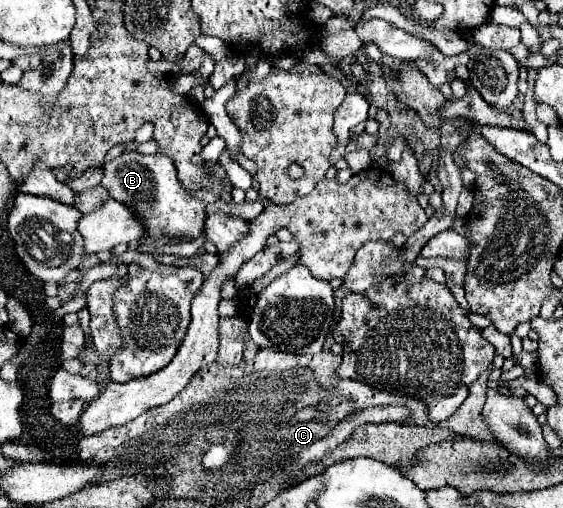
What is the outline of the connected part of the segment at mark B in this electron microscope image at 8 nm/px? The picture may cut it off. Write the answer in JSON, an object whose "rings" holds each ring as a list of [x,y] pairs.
{"rings":[[[126,151],[104,163],[102,171],[102,187],[106,187],[114,199],[124,201],[124,205],[132,205],[138,217],[142,217],[148,235],[152,237],[170,237],[186,241],[200,237],[206,221],[204,209],[210,201],[218,199],[218,195],[208,189],[202,189],[198,193],[186,193],[186,189],[182,189],[180,181],[176,179],[174,161],[158,153],[142,155],[136,151]]]}

